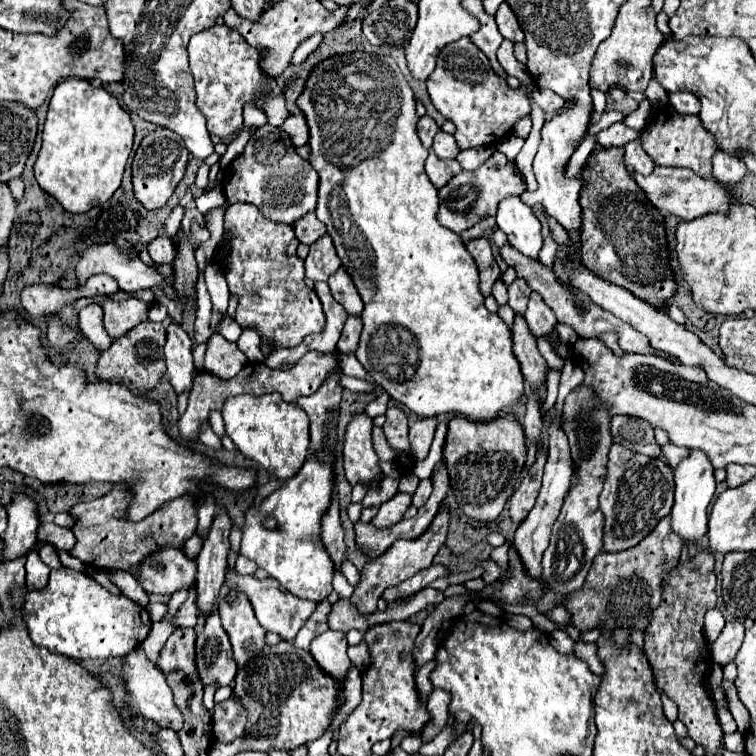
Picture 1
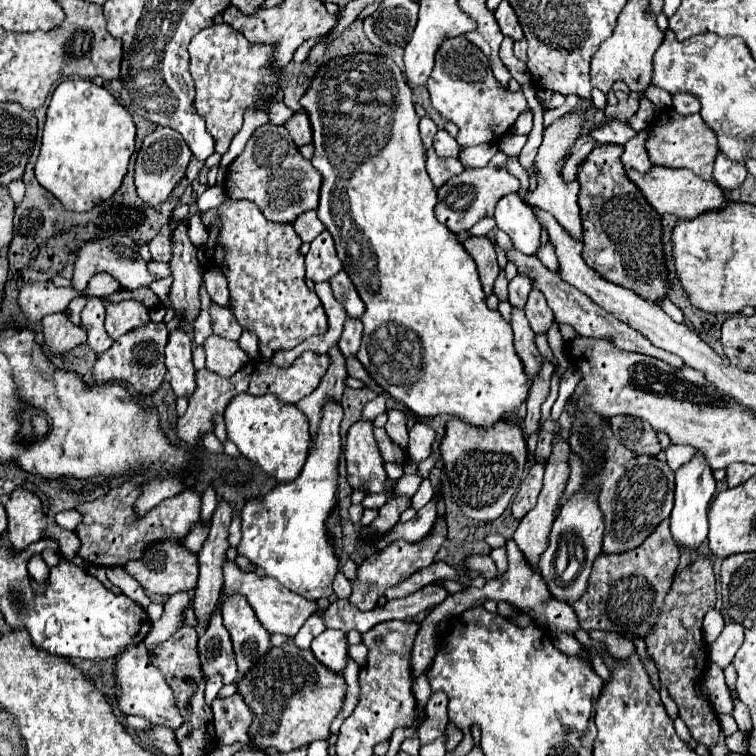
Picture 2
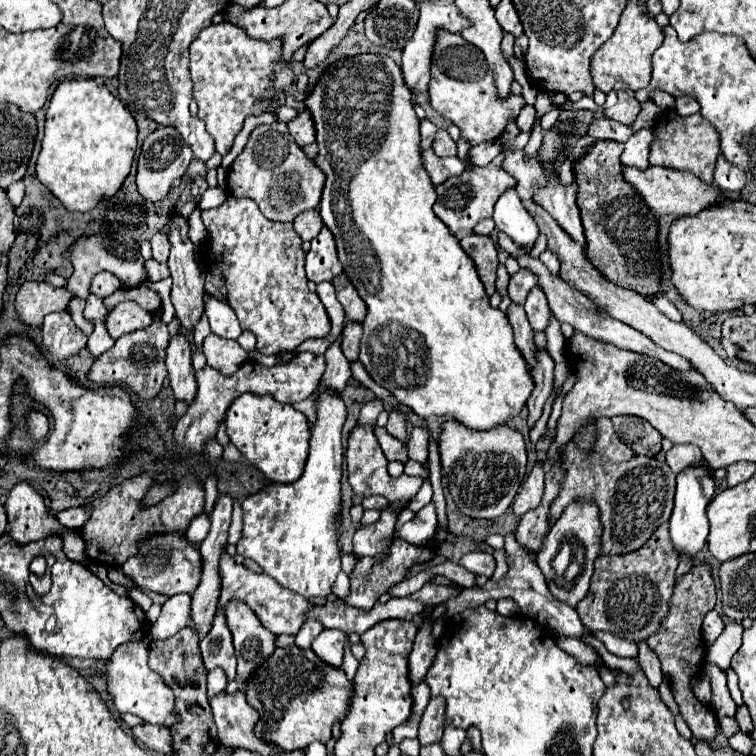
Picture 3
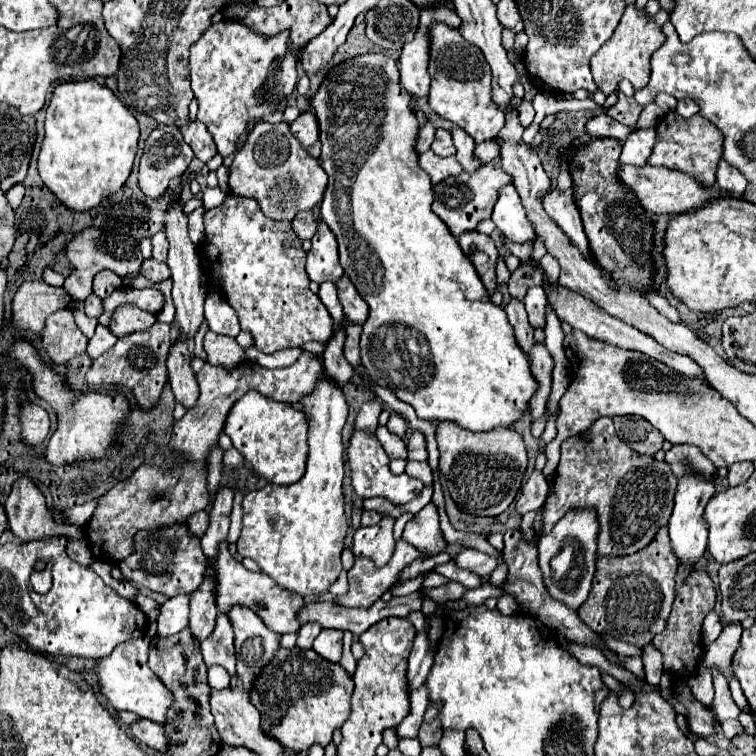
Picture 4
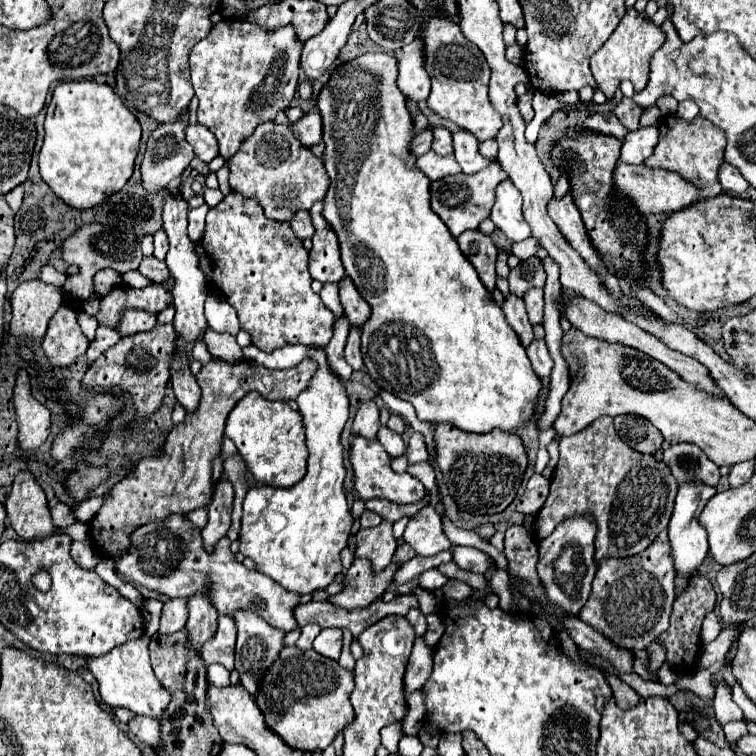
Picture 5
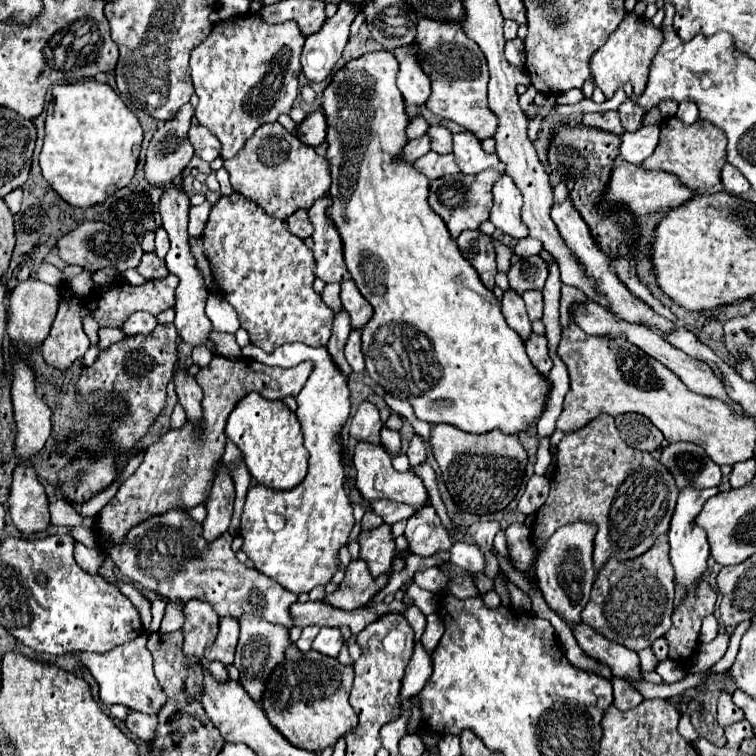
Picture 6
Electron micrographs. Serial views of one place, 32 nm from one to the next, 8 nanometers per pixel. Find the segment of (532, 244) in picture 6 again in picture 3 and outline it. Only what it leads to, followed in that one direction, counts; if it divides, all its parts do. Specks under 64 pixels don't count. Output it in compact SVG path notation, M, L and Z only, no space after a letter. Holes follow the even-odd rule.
M498 232L498 246L500 246L502 250L506 250L508 254L512 254L512 252L514 252L514 254L524 254L524 250L518 248L504 232Z

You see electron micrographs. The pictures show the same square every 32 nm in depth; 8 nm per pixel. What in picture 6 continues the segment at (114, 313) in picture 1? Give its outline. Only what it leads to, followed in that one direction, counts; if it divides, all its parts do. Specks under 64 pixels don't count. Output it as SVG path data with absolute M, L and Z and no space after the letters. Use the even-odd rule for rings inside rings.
M134 312L132 316L128 316L126 324L122 326L122 332L126 336L134 336L134 334L150 334L156 328L156 316L148 314L148 312Z

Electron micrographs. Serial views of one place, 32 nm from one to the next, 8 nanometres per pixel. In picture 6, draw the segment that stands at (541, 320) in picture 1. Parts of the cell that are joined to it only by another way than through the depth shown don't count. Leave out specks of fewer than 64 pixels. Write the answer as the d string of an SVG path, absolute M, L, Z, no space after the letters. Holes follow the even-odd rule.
M528 290L522 294L524 302L526 302L526 310L530 320L540 320L542 318L542 290Z

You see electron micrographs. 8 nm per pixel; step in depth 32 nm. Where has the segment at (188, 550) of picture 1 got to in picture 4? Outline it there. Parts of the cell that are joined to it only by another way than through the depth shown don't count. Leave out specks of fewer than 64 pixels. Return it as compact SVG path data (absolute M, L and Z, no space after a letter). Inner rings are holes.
M206 510L198 512L196 516L190 516L190 520L188 520L188 532L190 532L190 536L202 538L204 532L206 532L206 528L208 528L208 512Z

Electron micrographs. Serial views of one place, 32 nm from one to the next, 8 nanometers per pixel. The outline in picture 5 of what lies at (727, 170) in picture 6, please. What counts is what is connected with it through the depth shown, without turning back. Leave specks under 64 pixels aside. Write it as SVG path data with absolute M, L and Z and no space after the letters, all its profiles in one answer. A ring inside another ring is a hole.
M726 162L718 170L718 182L720 182L720 186L722 186L724 192L734 194L734 196L746 192L746 188L748 188L748 182L744 180L744 176L734 166L730 166Z

